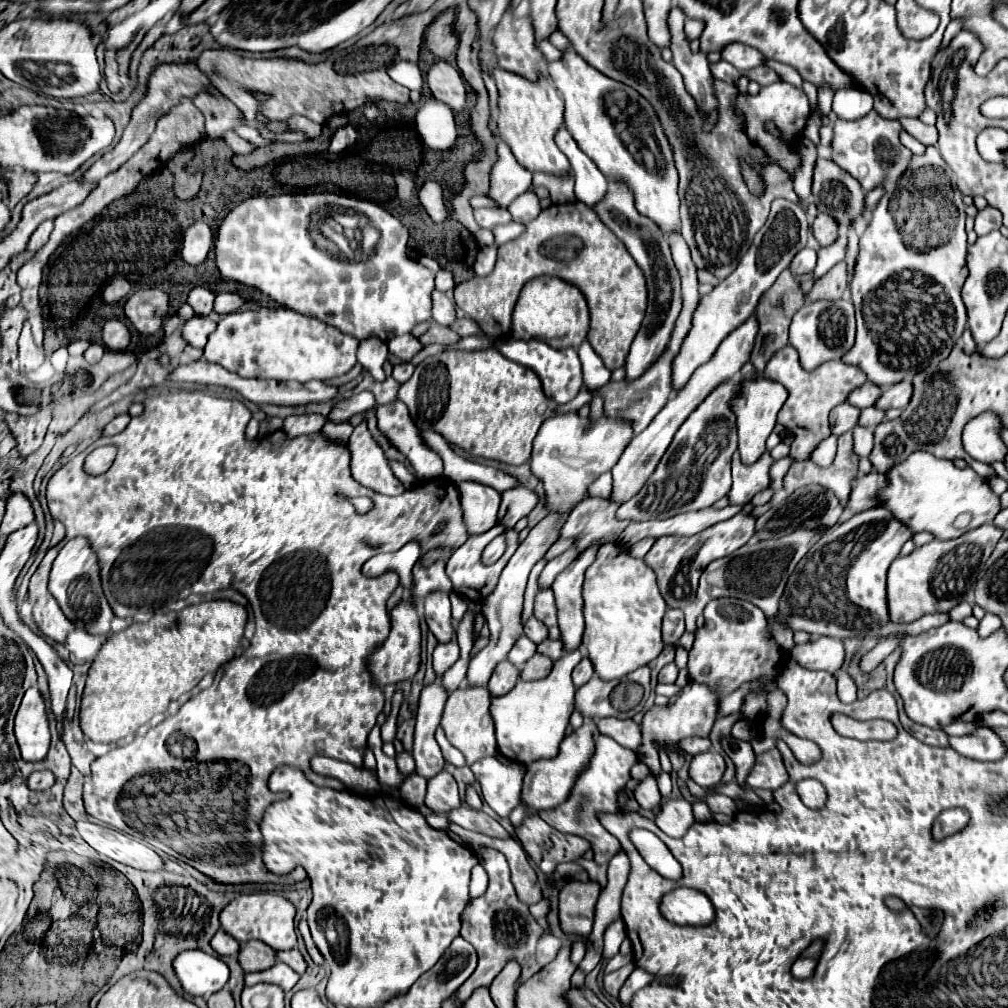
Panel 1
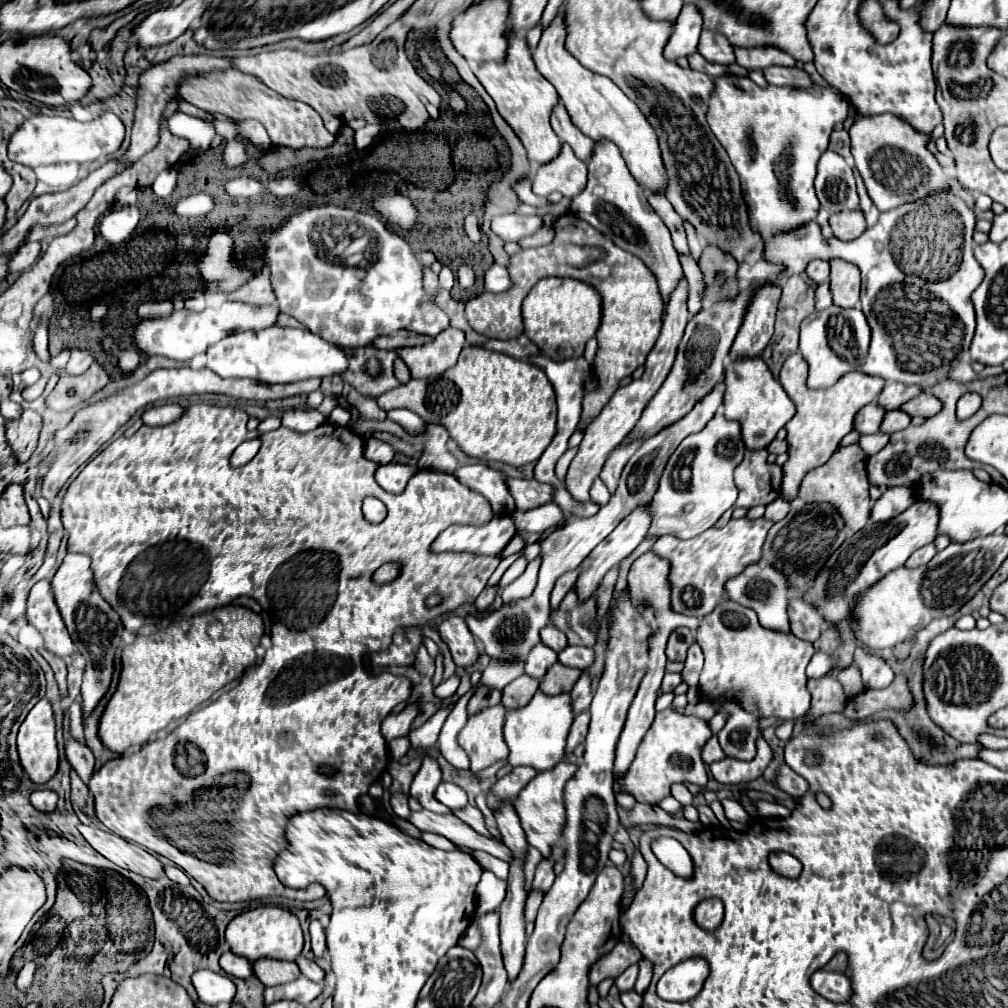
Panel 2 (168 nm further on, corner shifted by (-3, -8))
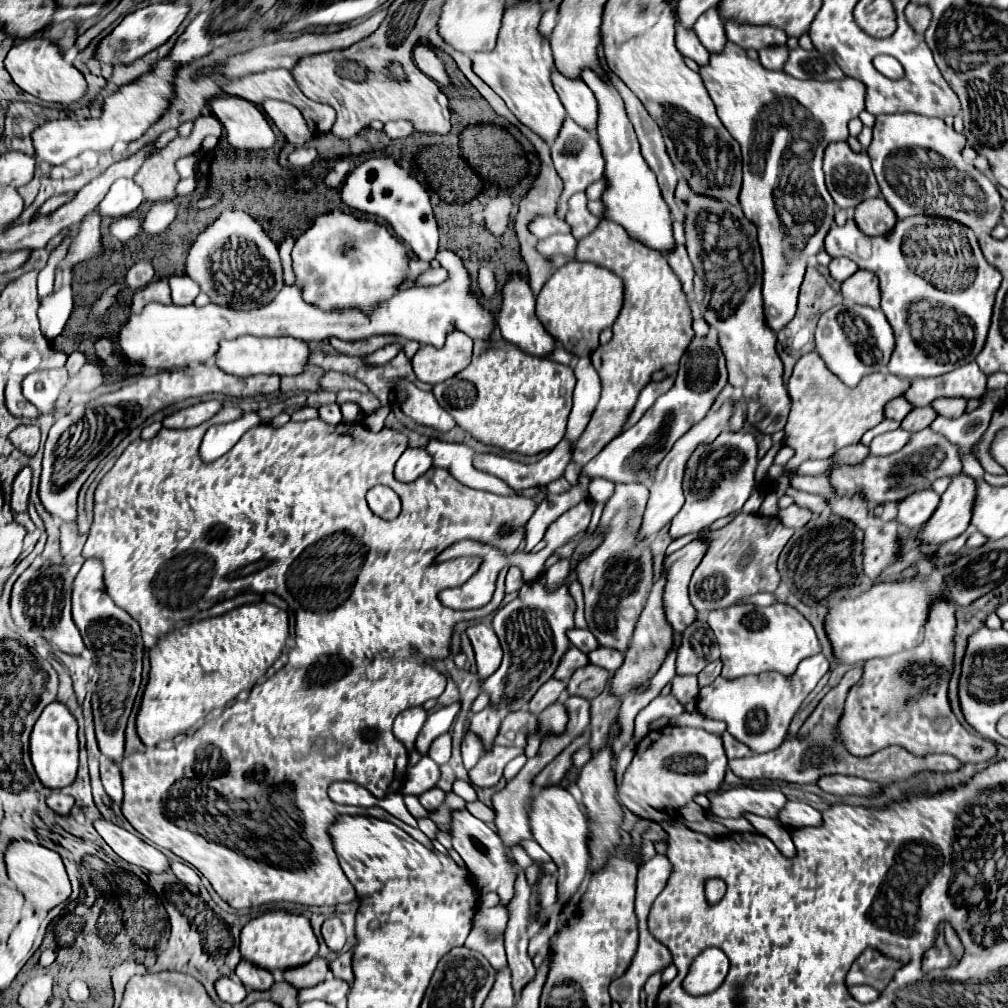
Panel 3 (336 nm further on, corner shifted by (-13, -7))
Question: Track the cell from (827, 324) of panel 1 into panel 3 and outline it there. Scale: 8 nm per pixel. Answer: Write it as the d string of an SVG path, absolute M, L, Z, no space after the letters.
M840 303L828 309L818 321L816 351L820 353L828 369L838 375L848 387L856 387L864 375L870 375L874 371L884 373L894 345L896 339L890 323L886 321L882 311L872 307Z

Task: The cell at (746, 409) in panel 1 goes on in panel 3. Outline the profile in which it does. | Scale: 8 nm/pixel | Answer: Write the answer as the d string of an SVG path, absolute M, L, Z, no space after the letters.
M690 193L684 201L684 233L688 257L694 265L694 303L700 309L702 319L718 333L718 345L726 357L728 383L740 387L748 401L748 421L762 433L782 431L790 413L790 397L782 381L782 361L776 353L776 333L768 327L764 319L762 303L762 257L756 241L756 225L744 217L740 207L730 207L730 203L720 203L720 199L708 199L708 195Z

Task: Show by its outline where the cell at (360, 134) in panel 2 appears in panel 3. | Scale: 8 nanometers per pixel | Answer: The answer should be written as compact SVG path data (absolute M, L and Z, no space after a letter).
M402 119L402 121L388 121L386 127L384 127L384 131L386 131L388 137L392 137L392 139L410 137L410 135L416 133L416 129L412 127L412 123L408 123L406 119Z

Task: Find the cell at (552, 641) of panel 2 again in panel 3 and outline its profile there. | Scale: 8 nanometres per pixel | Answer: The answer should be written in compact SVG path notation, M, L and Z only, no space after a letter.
M572 629L572 631L568 631L568 637L570 637L572 645L576 645L584 653L594 651L596 647L600 647L600 643L596 641L596 637L588 629Z

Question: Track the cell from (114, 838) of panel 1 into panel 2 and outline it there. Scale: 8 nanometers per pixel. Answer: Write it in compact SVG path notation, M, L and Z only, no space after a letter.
M80 826L80 834L84 836L84 840L104 858L108 858L110 862L118 864L120 868L126 868L130 872L142 874L146 878L160 878L164 876L162 864L160 860L148 852L146 848L128 842L108 830L98 830L98 828L90 828L90 826Z

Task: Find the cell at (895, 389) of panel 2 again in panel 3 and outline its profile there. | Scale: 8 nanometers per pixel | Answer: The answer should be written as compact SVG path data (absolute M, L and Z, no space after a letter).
M976 363L958 367L946 375L930 379L912 379L912 387L904 397L914 407L926 407L938 397L964 397L978 399L986 391L986 375L978 369Z

